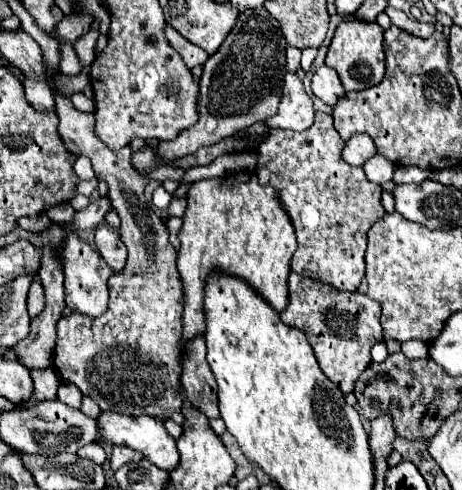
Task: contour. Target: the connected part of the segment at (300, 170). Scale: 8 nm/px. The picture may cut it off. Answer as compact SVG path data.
M316 113L314 125L302 133L284 133L272 129L272 133L258 147L256 175L260 185L270 185L278 191L280 203L294 225L298 249L290 261L290 269L316 281L328 281L328 285L334 285L340 291L356 291L366 273L366 233L380 217L384 217L384 207L380 203L382 189L366 179L362 167L352 167L342 161L342 147L344 141L336 133L332 117L326 113Z

